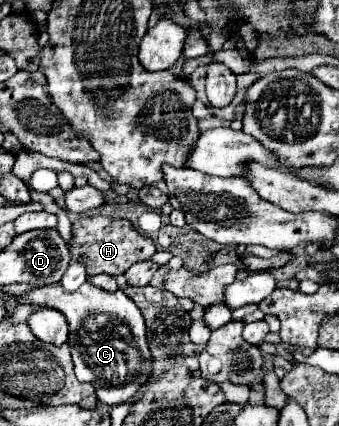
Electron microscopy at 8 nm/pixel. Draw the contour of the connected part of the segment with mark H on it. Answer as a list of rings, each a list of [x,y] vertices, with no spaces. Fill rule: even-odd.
[[[94,216],[94,218],[82,218],[72,226],[74,232],[74,244],[70,248],[72,258],[78,260],[80,254],[86,256],[86,270],[88,274],[124,274],[132,264],[140,260],[148,260],[156,252],[156,242],[148,236],[142,236],[128,220],[108,218],[108,216]]]

